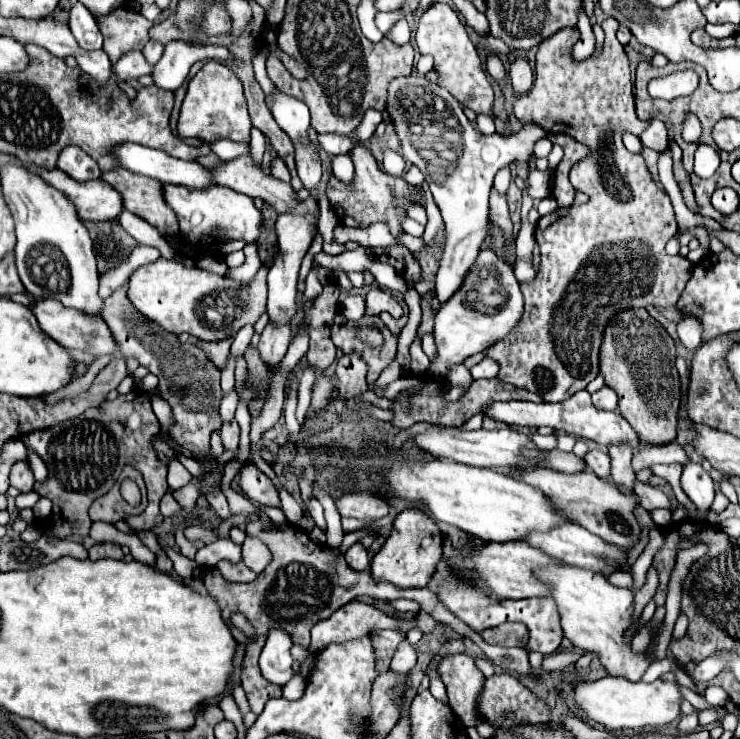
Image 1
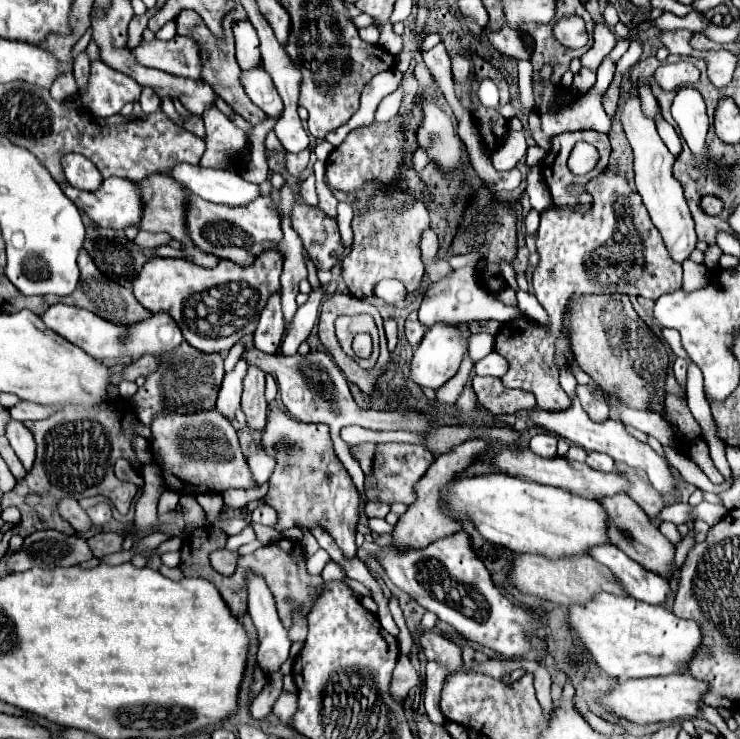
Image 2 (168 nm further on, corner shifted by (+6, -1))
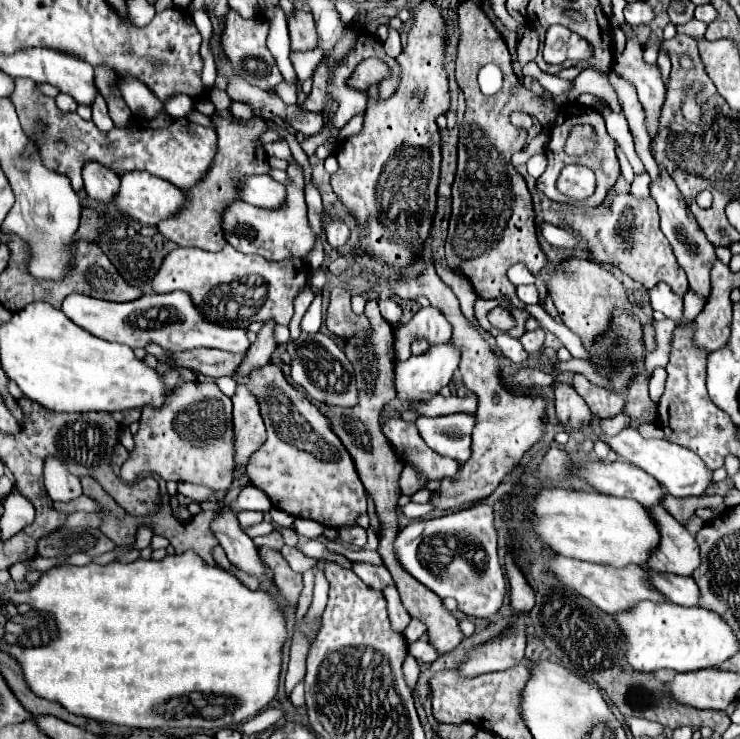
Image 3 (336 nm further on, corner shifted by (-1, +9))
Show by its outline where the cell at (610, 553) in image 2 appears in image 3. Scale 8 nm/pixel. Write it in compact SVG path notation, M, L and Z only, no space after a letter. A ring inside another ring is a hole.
M643 565L645 571L649 571L649 577L653 581L653 585L667 595L667 599L671 603L683 605L683 607L695 607L699 603L699 587L695 583L693 577L679 577L679 575L661 575L657 571L653 571L649 565Z

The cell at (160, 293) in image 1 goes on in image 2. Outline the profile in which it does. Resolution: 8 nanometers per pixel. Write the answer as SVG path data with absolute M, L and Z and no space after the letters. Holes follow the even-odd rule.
M272 249L264 251L258 259L254 259L254 263L250 263L250 267L236 267L236 263L230 263L224 259L214 269L194 265L192 261L186 261L186 259L150 259L142 267L142 271L136 275L136 279L132 281L132 291L134 291L134 297L138 299L138 303L142 303L142 307L148 309L150 313L170 315L178 323L178 327L184 333L184 339L192 347L196 347L204 353L214 353L214 351L220 353L220 351L230 349L238 339L254 333L258 315L260 315L262 307L266 305L266 299L274 291L280 291L280 273L282 273L282 255ZM188 297L190 297L190 325L184 319L184 307L186 307Z

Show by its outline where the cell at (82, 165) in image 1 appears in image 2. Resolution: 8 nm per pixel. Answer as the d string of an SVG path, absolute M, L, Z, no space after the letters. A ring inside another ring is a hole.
M70 153L62 157L62 169L68 183L82 191L96 191L102 185L102 175L98 169L78 153Z

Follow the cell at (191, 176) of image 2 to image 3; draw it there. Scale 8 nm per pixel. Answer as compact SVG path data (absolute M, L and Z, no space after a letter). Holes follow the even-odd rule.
M253 175L253 177L245 177L239 185L241 189L241 197L243 201L255 205L255 207L263 207L263 209L277 209L285 205L285 197L287 197L287 189L285 185L277 183L273 177L269 175Z

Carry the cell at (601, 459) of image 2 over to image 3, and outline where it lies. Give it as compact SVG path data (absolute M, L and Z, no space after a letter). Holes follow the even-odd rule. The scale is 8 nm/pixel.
M595 441L593 455L599 457L601 461L605 461L605 463L609 463L609 461L617 461L617 459L619 459L619 455L613 453L613 449L609 449L609 445L605 445L603 441Z

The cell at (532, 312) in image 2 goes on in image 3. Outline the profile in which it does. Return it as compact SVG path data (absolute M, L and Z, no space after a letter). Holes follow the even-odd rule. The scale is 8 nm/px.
M595 425L591 429L591 433L595 437L599 437L601 441L605 441L615 453L619 453L621 459L625 459L625 461L641 467L649 475L653 475L673 497L701 497L713 485L713 477L711 477L713 471L709 471L709 467L703 465L703 461L693 451L689 451L677 443L671 443L665 439L643 439L637 433L637 429L623 429L617 437L605 437L601 433L601 429Z

